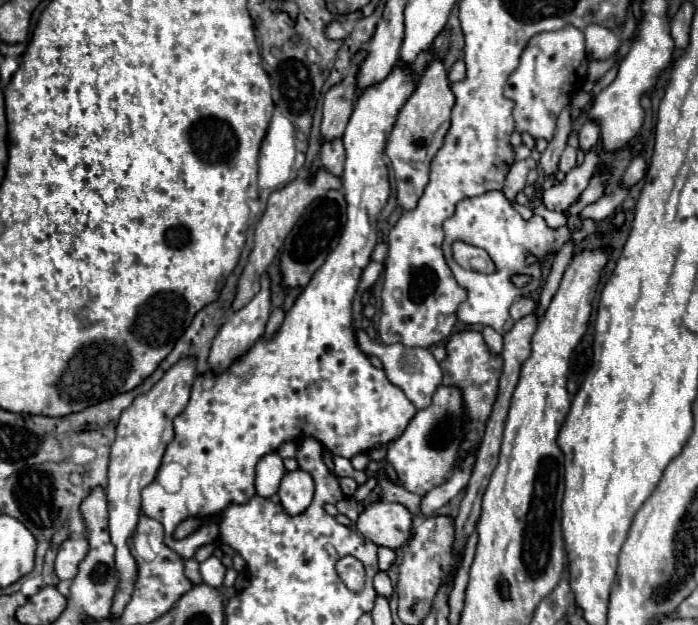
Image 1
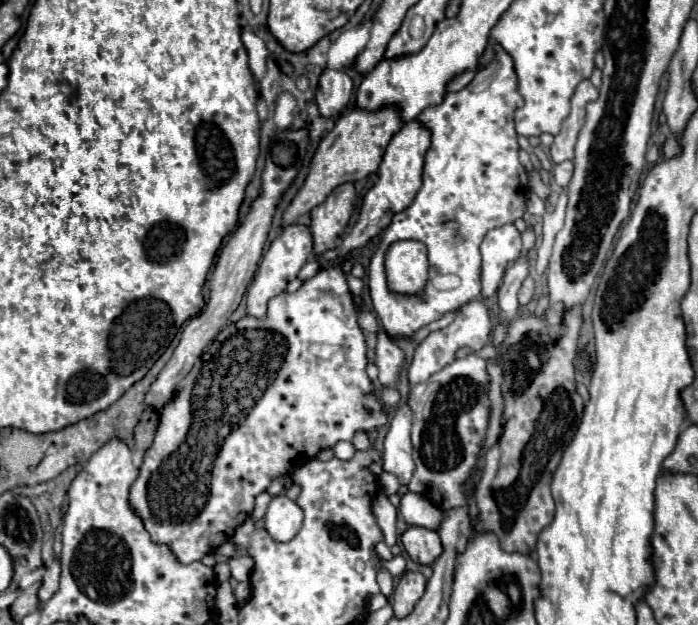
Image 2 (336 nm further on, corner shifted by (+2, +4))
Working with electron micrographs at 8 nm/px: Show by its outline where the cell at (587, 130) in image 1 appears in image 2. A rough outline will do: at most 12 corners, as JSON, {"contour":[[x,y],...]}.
{"contour":[[573,162],[555,164],[553,178],[561,188],[573,176]]}

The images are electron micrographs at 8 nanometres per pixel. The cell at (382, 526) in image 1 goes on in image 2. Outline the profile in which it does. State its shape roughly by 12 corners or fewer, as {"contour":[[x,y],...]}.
{"contour":[[409,526],[401,542],[411,560],[431,566],[443,552],[439,534]]}

